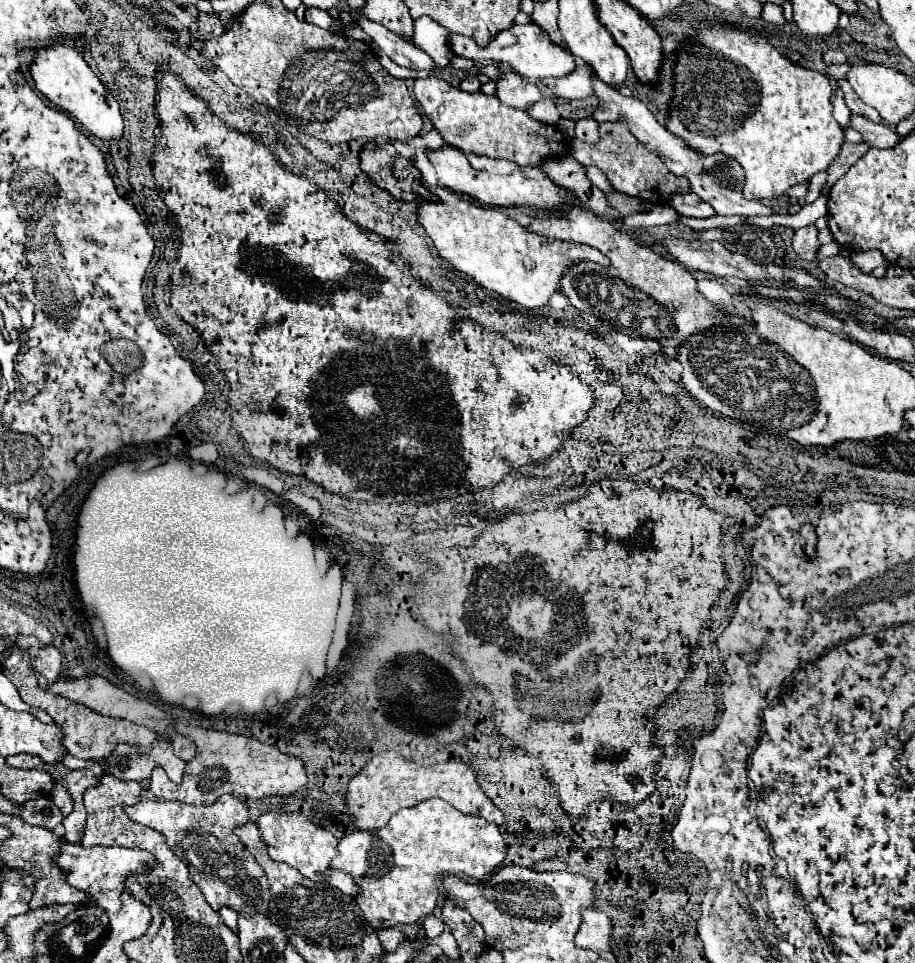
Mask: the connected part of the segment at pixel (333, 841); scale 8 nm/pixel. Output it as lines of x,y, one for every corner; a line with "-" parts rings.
265,812
259,820
259,832
263,842
267,844
267,852
271,860
289,864
291,868
297,868
305,878
317,880
321,874
329,874
331,866
329,862
337,856
337,844
339,838
325,830
323,826
309,820
305,814
297,812

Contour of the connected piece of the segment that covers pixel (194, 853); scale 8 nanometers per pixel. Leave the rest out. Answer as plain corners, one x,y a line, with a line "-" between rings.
223,794
215,806
201,808
183,802
141,800
135,806
127,806
127,816
137,824
155,828
167,838
167,844
187,864
193,882
215,912
227,906
245,918
253,914
269,914
271,890
265,870
241,846
241,840
235,834
235,828
249,822
249,808
243,800

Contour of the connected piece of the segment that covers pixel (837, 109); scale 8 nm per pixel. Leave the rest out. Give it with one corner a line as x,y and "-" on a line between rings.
837,90
835,92
835,98
833,98
833,118
839,124
839,128
845,132
847,126
849,126
849,110
847,110
847,106
843,102
841,90

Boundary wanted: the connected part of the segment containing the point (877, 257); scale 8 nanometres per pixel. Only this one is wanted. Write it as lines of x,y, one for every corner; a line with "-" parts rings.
853,250
853,252
849,252
849,256
859,266
859,270
865,274
871,274
873,268
877,268
877,266
887,266
887,262
879,250
865,250
865,252

